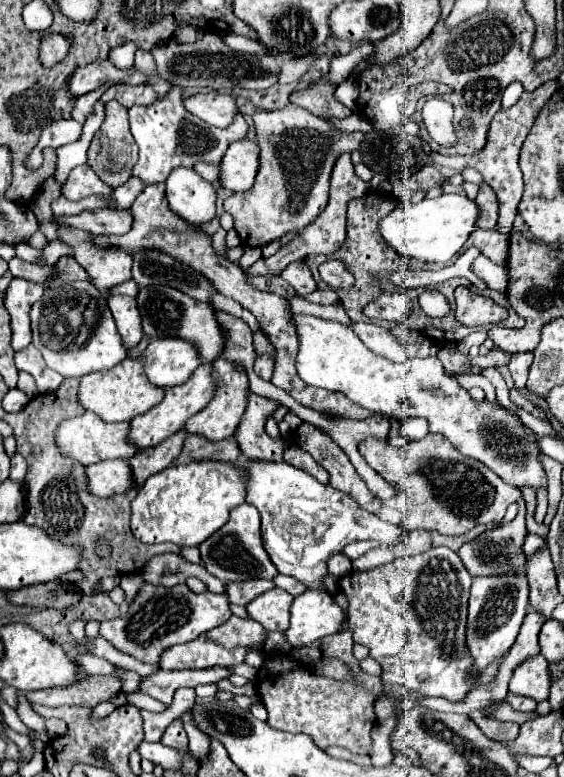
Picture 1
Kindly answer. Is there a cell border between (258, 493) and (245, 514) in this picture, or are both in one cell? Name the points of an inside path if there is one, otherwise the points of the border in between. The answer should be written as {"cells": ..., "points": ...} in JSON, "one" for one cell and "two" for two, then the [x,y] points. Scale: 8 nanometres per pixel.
{"cells":"two","points":[[246,501],[255,506],[259,511],[263,546],[270,554],[271,560],[275,563],[280,573]]}

